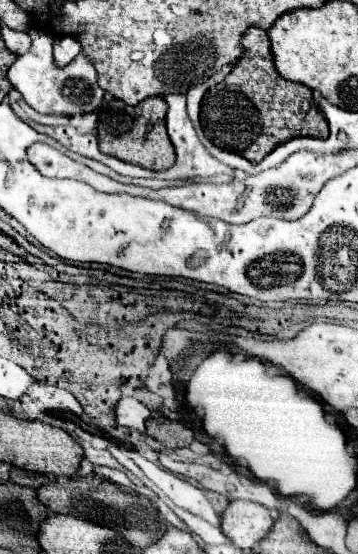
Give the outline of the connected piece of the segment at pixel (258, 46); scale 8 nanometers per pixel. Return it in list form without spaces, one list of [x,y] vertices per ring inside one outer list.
[[[252,27],[250,33],[242,39],[244,45],[244,57],[236,67],[230,71],[230,75],[218,83],[216,87],[208,89],[202,101],[202,109],[214,109],[218,113],[218,147],[224,147],[226,151],[234,151],[248,159],[250,163],[260,163],[274,147],[286,143],[294,137],[328,137],[328,123],[324,115],[318,111],[312,99],[312,91],[306,85],[286,81],[276,73],[274,57],[270,49],[270,37],[266,31]]]

